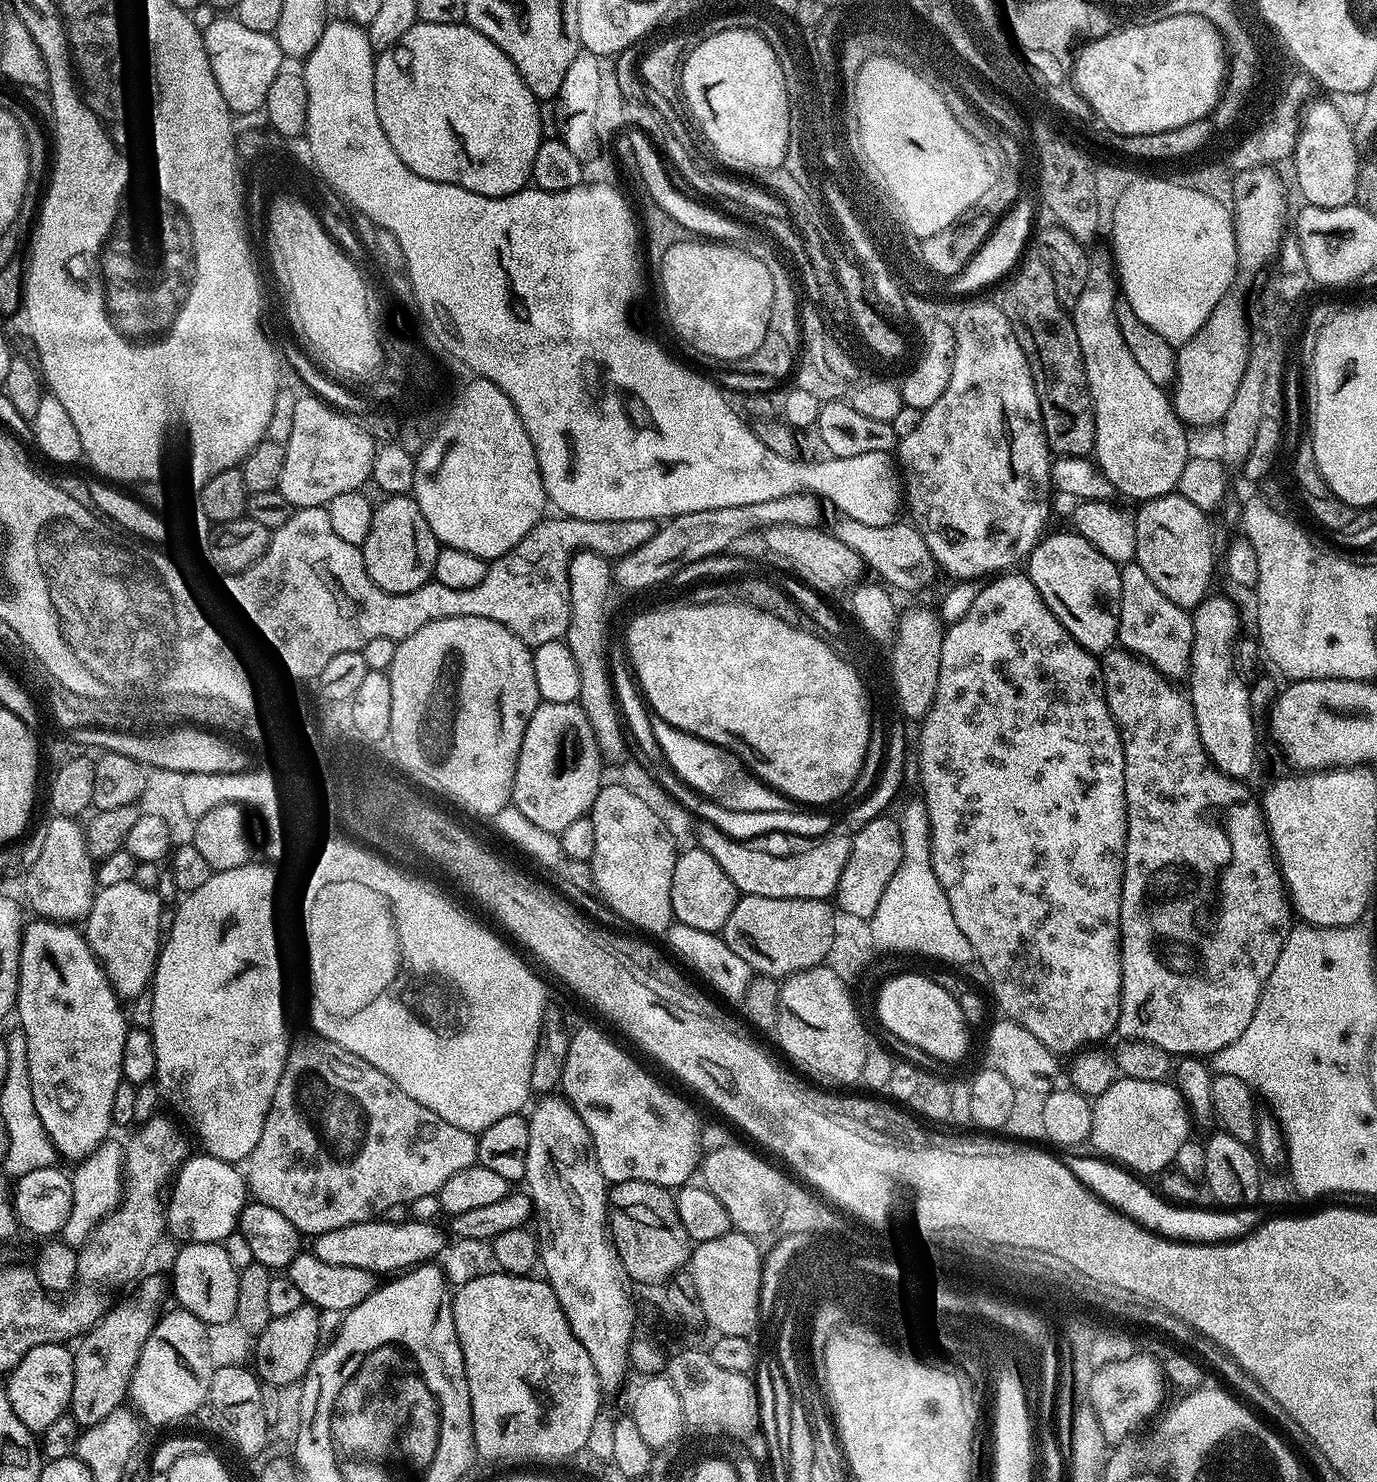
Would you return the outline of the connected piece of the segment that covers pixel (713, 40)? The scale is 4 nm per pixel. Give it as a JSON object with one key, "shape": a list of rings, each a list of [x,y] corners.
{"shape":[[[730,26],[725,32],[703,37],[699,46],[693,52],[688,53],[684,61],[686,62],[686,70],[681,71],[679,91],[683,92],[686,98],[688,111],[698,122],[703,123],[706,130],[706,140],[714,153],[715,159],[717,156],[725,164],[723,165],[725,169],[737,168],[740,172],[768,172],[771,168],[774,168],[773,170],[779,169],[787,158],[787,144],[790,138],[790,110],[788,109],[786,82],[782,78],[782,66],[779,64],[774,50],[771,49],[770,42],[760,36],[758,31]]]}

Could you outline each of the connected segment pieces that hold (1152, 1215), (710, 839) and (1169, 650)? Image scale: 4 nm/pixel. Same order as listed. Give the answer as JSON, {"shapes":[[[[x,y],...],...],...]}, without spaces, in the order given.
{"shapes":[[[[1068,1152],[1063,1155],[1062,1159],[1067,1168],[1102,1201],[1123,1212],[1124,1215],[1136,1221],[1137,1224],[1141,1224],[1145,1228],[1150,1229],[1156,1235],[1172,1240],[1181,1240],[1184,1243],[1228,1243],[1231,1240],[1239,1240],[1244,1236],[1248,1236],[1257,1225],[1263,1223],[1264,1214],[1261,1214],[1258,1208],[1254,1206],[1240,1206],[1236,1209],[1213,1208],[1214,1210],[1208,1210],[1206,1208],[1190,1208],[1188,1206],[1172,1204],[1158,1196],[1146,1185],[1149,1183],[1146,1183],[1141,1177],[1132,1173],[1129,1169],[1116,1164],[1115,1161],[1094,1154],[1091,1154],[1092,1156],[1082,1156],[1074,1153],[1078,1152]]],[[[701,823],[696,829],[698,847],[706,850],[726,875],[734,882],[737,893],[762,898],[806,898],[807,900],[828,900],[835,897],[838,880],[852,850],[851,839],[846,835],[829,835],[819,839],[805,852],[796,852],[793,856],[774,856],[763,852],[758,846],[751,846],[743,840],[728,837],[716,824]]],[[[1135,562],[1120,569],[1120,613],[1116,634],[1119,647],[1144,660],[1169,681],[1178,682],[1176,680],[1189,675],[1194,642],[1189,609],[1170,602],[1170,598],[1166,598],[1150,578],[1146,578],[1146,570]]]]}

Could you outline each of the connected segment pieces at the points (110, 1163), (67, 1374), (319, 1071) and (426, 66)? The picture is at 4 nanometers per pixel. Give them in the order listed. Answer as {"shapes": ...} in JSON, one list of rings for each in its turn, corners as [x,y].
{"shapes":[[[[109,1138],[75,1168],[76,1172],[71,1173],[74,1202],[64,1223],[62,1239],[71,1248],[79,1249],[92,1236],[97,1225],[111,1216],[122,1204],[122,1197],[126,1192],[124,1144],[115,1138]]],[[[67,1343],[43,1344],[34,1346],[18,1362],[7,1377],[10,1406],[14,1406],[14,1414],[33,1434],[46,1430],[58,1418],[69,1411],[74,1390],[74,1352]]],[[[308,1034],[305,1040],[300,1040],[297,1044],[295,1041],[289,1047],[282,1078],[278,1078],[278,1090],[274,1090],[274,1102],[270,1102],[270,1110],[266,1114],[266,1126],[262,1126],[262,1138],[258,1138],[258,1146],[254,1146],[246,1161],[247,1191],[255,1203],[278,1210],[278,1214],[284,1215],[301,1234],[315,1238],[326,1234],[326,1230],[338,1230],[342,1226],[383,1217],[391,1205],[412,1204],[416,1200],[426,1199],[427,1196],[435,1197],[440,1188],[446,1186],[450,1178],[454,1178],[454,1174],[477,1163],[476,1142],[477,1137],[473,1133],[458,1130],[458,1126],[450,1126],[450,1122],[438,1118],[434,1110],[426,1110],[422,1102],[414,1102],[414,1098],[406,1094],[406,1090],[402,1090],[390,1077],[382,1074],[382,1070],[358,1058],[358,1054],[350,1054],[350,1050],[324,1039],[323,1036]]],[[[417,22],[410,30],[406,30],[406,34],[402,34],[402,38],[398,43],[393,44],[390,48],[383,49],[375,57],[375,61],[374,96],[376,109],[378,110],[378,120],[382,122],[386,138],[390,138],[390,144],[394,146],[398,158],[402,158],[402,162],[406,162],[406,166],[410,170],[414,170],[414,174],[439,184],[462,186],[474,194],[482,194],[483,196],[513,196],[516,192],[529,187],[534,162],[538,158],[538,146],[546,136],[544,124],[540,121],[542,104],[541,101],[537,100],[536,95],[532,93],[530,86],[526,86],[526,82],[522,78],[522,74],[514,66],[514,62],[510,62],[510,58],[506,53],[490,38],[486,38],[486,34],[482,34],[467,22],[459,24]]]]}

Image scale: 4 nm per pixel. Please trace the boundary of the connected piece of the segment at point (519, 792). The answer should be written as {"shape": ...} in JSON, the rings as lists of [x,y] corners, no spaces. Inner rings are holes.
{"shape":[[[543,701],[534,710],[534,714],[530,714],[530,722],[526,726],[526,734],[522,738],[522,746],[518,754],[518,762],[516,763],[516,773],[514,774],[514,782],[512,783],[512,799],[511,803],[522,814],[526,814],[526,818],[530,818],[534,825],[542,826],[543,830],[559,833],[566,830],[566,826],[570,826],[570,822],[578,822],[578,818],[588,816],[591,813],[594,802],[598,798],[604,776],[604,764],[600,761],[602,757],[602,749],[598,741],[596,741],[596,732],[592,729],[592,719],[590,719],[584,711],[580,709],[579,703],[563,704],[562,702]]]}

